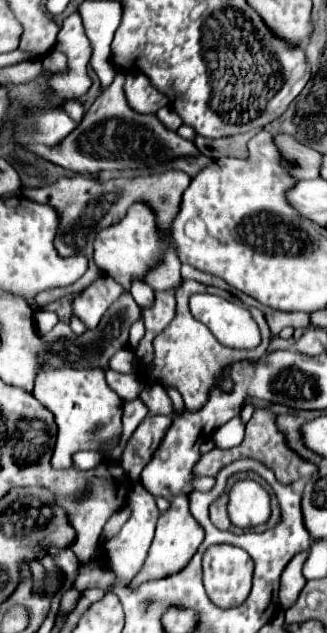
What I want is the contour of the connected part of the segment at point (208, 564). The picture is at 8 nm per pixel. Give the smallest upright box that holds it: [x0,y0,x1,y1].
[203,545,254,609]

